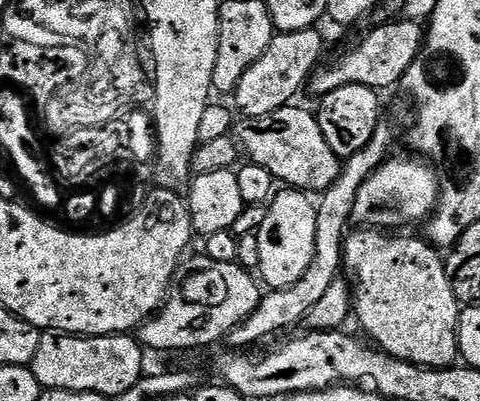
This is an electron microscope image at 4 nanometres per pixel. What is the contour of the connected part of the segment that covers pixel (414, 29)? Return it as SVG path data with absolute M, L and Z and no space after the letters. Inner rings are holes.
M391 19L372 29L374 30L359 45L354 45L347 53L340 54L331 65L323 64L315 69L308 82L309 92L325 95L336 91L336 87L345 85L363 85L379 91L390 89L393 85L395 88L422 49L423 26L409 19Z

